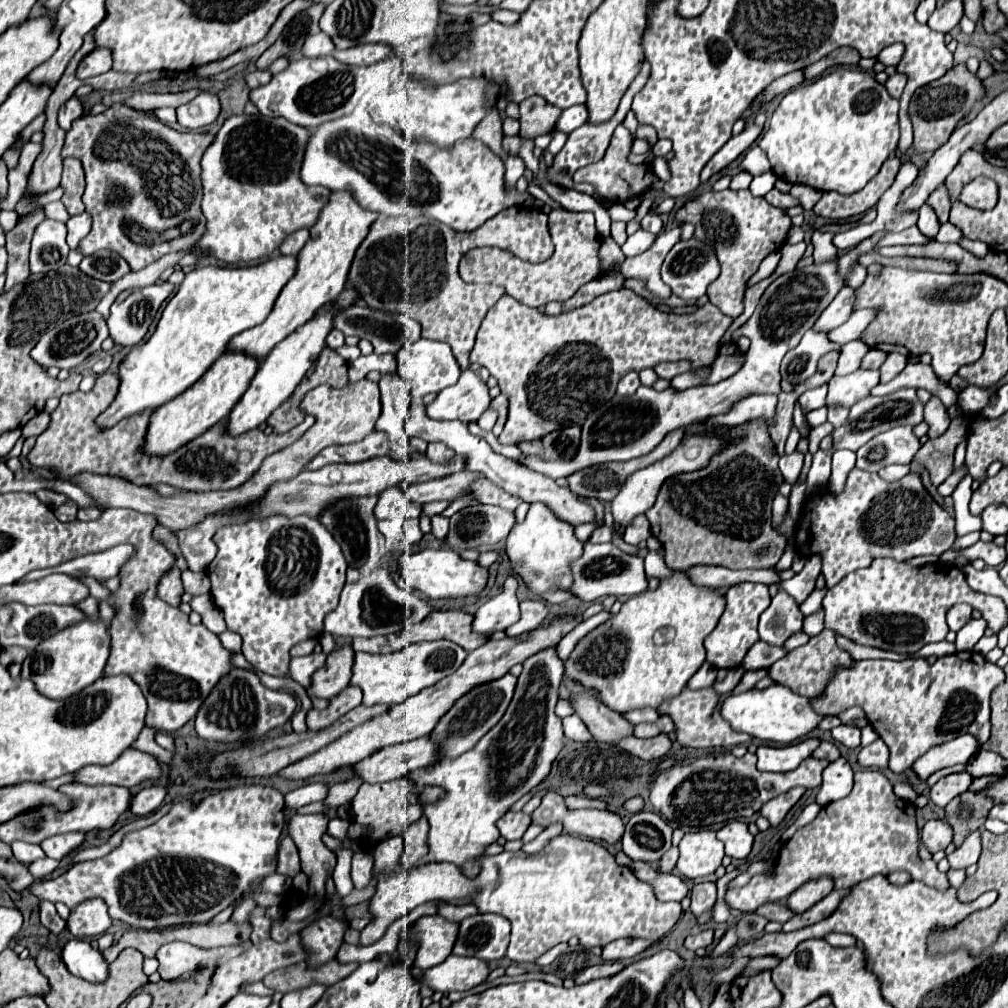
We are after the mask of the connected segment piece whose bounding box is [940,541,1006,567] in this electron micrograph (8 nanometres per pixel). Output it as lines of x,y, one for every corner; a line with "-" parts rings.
978,541
972,547
966,547
966,549
948,549
948,551
944,551
940,555
940,559
946,561
946,563
954,563
956,557
966,557
970,561
972,559
984,559
986,565
996,567
996,565
1000,565
1000,563
1006,561
1006,549
998,547
994,543
982,543
982,541

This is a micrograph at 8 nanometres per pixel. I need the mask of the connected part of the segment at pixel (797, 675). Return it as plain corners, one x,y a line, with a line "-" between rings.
824,629
820,635
810,637
810,641
808,641
806,645
788,651
780,661
776,661
776,663
770,667
770,677
772,677
776,683
794,689
798,695
816,697
816,695
822,693
824,685
828,683
828,679
832,677
832,671
834,671
838,665
842,665
842,667
852,665
852,657
850,657
844,649
840,649
840,647
836,645
834,631

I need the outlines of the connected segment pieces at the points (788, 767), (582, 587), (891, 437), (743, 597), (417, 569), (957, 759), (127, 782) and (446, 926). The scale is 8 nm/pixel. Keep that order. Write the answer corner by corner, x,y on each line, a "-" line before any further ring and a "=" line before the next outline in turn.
808,737
804,741
798,741
794,745
784,745
784,747
768,747
762,745
758,747
758,769
760,771
792,771
796,769
804,759
812,755
812,751
820,745
820,739
=
586,543
584,555
572,563
572,573
574,573
574,585
570,591
574,591
584,601
594,601
604,595
632,597
648,589
648,577
644,573
644,559
638,555
624,553
614,543
602,543
602,545
=
896,427
880,433
876,439
870,439
864,447
860,447
856,467
864,471
880,471
892,463
908,465
918,449
920,441
912,433
912,427
=
738,583
732,585
726,595
726,609
716,625
716,629
706,637
706,661
710,661
714,667
732,669
738,667
746,655
746,651
758,641
758,617
760,613
770,605
770,591
764,583
=
424,549
414,555
402,555
398,559
398,569
408,587
418,589
432,601
478,595
488,583
488,567
482,567
478,561
466,561
452,549
=
960,735
948,743
932,747
926,755
922,755
914,763
914,771
920,775
920,779
928,779
934,771
956,765
956,763
968,763
970,757
978,751
980,743
972,735
=
126,749
110,765
88,765
76,773
78,783
86,785
122,785
134,787
142,781
156,781
162,775
162,765
150,753
=
424,915
410,927
402,927
398,935
408,943
418,941
414,967
428,969
442,963
450,955
458,935
458,923
446,921
440,915

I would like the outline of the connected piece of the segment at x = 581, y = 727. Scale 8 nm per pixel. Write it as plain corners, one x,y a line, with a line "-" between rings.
568,715
562,719
562,725
564,725
564,733
568,739
576,739
576,741
586,741
586,739
592,739
590,731
586,729
584,721
578,717
578,715

